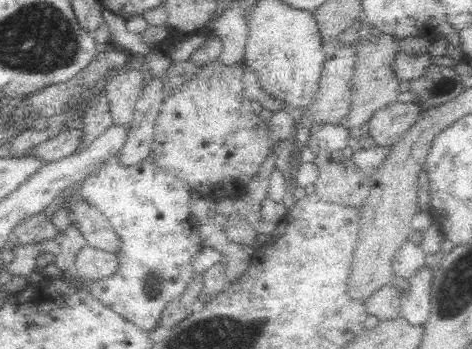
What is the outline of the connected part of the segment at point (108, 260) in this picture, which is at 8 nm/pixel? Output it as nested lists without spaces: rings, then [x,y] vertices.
[[[86,245],[76,255],[74,274],[88,283],[106,279],[116,273],[117,269],[118,260],[115,253]]]

